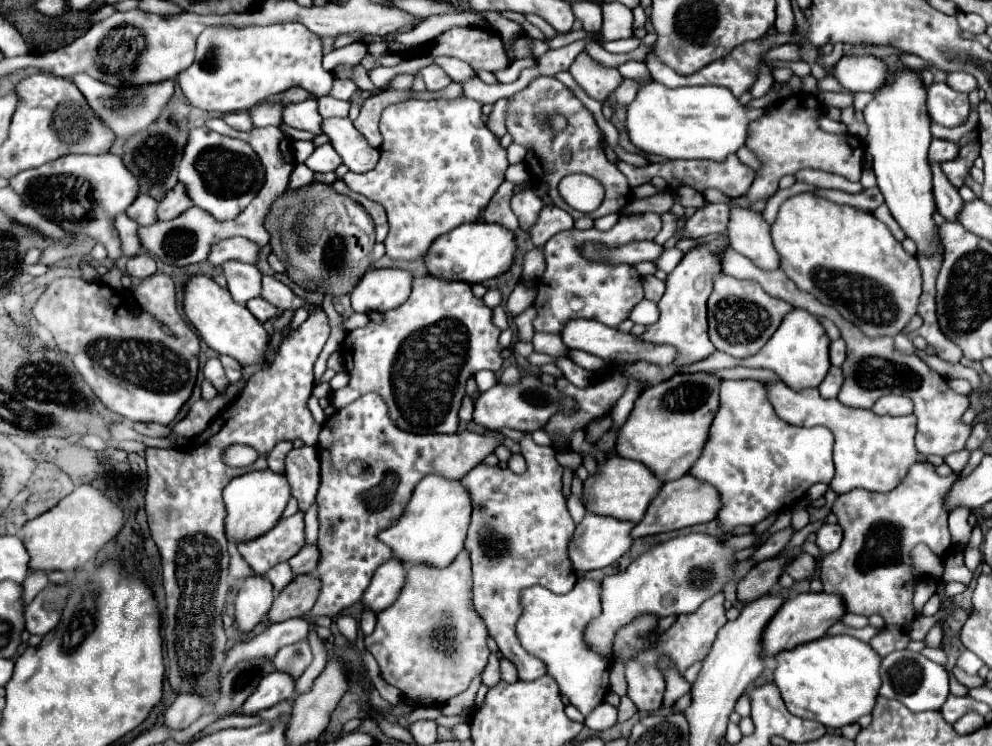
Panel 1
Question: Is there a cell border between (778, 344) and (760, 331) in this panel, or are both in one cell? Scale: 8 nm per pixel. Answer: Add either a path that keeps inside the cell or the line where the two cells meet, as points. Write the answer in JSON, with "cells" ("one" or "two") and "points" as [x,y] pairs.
{"cells":"two","points":[[717,351],[729,354],[737,359],[755,356],[774,335],[784,316],[791,312],[793,308]]}

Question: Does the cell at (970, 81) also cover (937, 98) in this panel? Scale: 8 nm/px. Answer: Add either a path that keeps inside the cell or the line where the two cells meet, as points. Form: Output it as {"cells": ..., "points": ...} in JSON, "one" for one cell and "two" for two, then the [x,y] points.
{"cells":"two","points":[[947,82],[954,90],[969,94]]}

